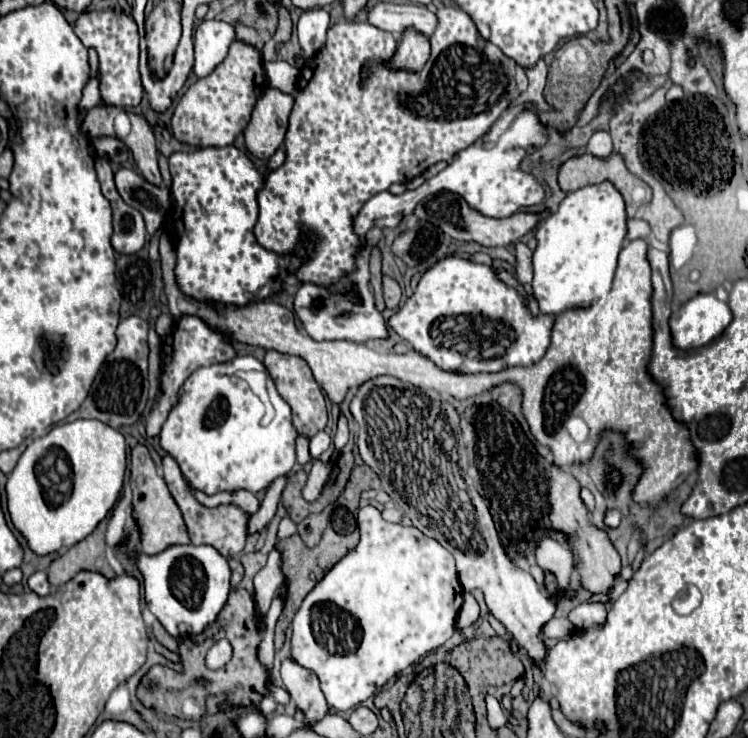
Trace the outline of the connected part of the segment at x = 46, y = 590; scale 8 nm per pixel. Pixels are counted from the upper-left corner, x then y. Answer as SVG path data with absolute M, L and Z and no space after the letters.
M36 572L28 578L28 586L32 592L36 592L38 596L48 596L50 594L50 586L46 580L46 572Z

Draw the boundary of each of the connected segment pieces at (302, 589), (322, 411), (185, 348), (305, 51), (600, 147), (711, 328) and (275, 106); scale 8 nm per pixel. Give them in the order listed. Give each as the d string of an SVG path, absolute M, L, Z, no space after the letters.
M326 530L322 540L318 542L318 546L314 548L308 548L298 534L286 538L286 540L278 540L276 548L280 550L282 554L282 572L286 576L286 588L288 588L288 594L286 594L286 606L284 606L284 612L278 620L278 626L276 626L276 640L284 640L284 632L288 628L288 624L292 622L292 616L296 614L296 610L300 608L302 600L308 596L308 592L326 576L326 572L342 558L346 556L350 550L354 550L358 544L358 532L352 532L352 534L346 534L346 536L340 536L336 534L334 530Z
M268 350L264 358L264 366L270 372L272 380L276 382L276 388L280 396L290 405L292 410L292 424L299 435L311 438L319 431L324 430L328 422L325 396L318 382L314 379L310 366L306 360L292 360L294 356L280 354L276 350Z
M182 316L170 332L170 344L172 344L172 352L170 352L170 360L164 366L162 372L162 386L160 386L160 394L146 418L146 432L148 436L158 436L160 428L164 424L164 420L168 418L170 408L178 402L178 390L184 384L184 380L198 368L202 366L210 366L210 364L218 364L218 362L226 362L230 358L234 358L234 348L230 348L230 344L214 330L210 330L202 320L194 318L194 316Z
M322 8L306 10L298 20L298 40L302 46L302 56L308 60L316 56L326 44L326 32L330 28L330 16Z
M598 130L592 134L590 142L588 142L588 152L598 156L598 158L606 158L612 154L612 140L610 134L604 130Z
M698 294L680 306L670 318L676 348L700 348L720 336L732 322L732 310L714 294Z
M266 90L252 110L252 118L244 130L246 148L252 156L268 160L286 138L288 116L294 106L294 96L280 90Z

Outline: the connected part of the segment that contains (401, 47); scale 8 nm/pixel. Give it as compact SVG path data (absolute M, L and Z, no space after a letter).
M404 32L398 44L398 52L392 60L394 68L406 68L406 70L418 70L422 64L426 64L426 56L430 54L430 44L428 38L422 36L420 32Z

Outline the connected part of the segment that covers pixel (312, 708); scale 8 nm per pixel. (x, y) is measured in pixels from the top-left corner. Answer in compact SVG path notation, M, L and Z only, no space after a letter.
M286 658L282 662L280 674L282 674L284 686L290 692L294 704L304 712L308 722L320 720L322 716L328 714L330 708L326 704L326 698L320 690L318 676L314 676L314 672L300 666L296 660Z

